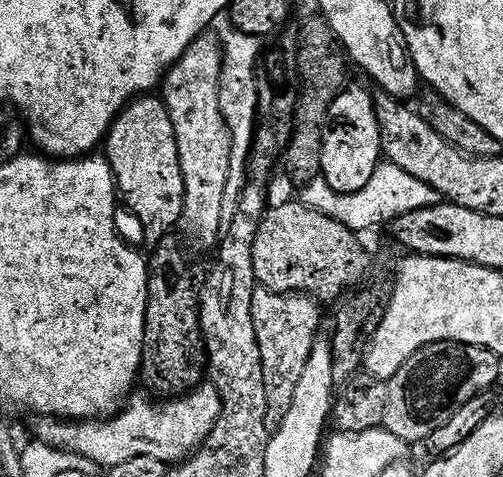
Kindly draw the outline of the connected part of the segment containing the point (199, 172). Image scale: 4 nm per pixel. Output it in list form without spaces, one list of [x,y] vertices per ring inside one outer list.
[[[211,34],[199,36],[182,54],[182,58],[170,69],[162,81],[162,99],[168,108],[170,122],[174,122],[174,134],[178,142],[178,158],[182,162],[184,179],[185,225],[192,227],[196,240],[208,251],[215,253],[222,237],[219,234],[222,217],[222,200],[226,182],[230,178],[231,132],[220,109],[220,76],[224,73],[224,49],[221,41]]]

